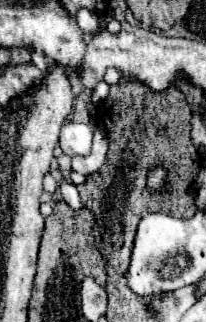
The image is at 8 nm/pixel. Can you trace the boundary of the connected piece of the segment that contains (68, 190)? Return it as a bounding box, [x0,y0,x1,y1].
[60,178,82,210]

